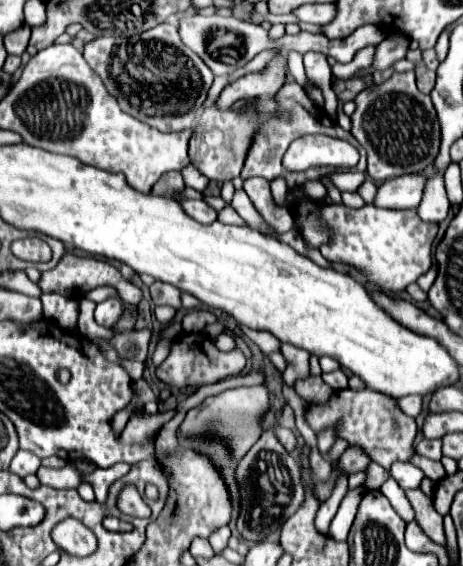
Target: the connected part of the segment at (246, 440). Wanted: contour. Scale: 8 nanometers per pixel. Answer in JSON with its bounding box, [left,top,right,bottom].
[182,387,268,459]

